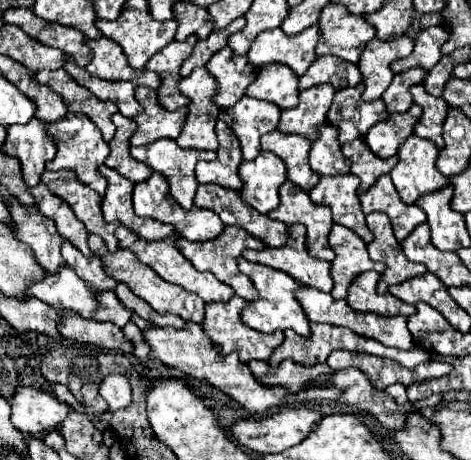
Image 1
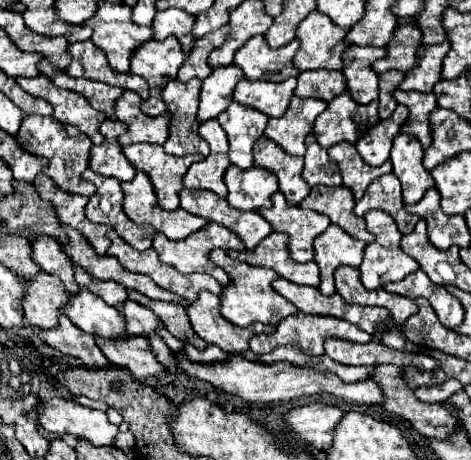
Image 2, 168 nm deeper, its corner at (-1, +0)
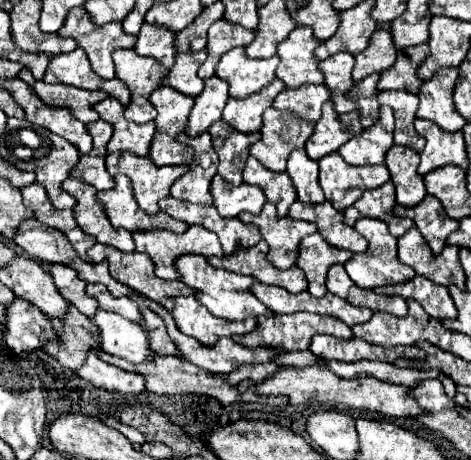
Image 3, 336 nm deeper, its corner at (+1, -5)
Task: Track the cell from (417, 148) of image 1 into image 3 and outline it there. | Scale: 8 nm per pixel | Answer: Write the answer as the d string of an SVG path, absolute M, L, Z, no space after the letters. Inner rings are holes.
M392 146L386 154L386 168L396 186L396 202L416 206L426 196L426 186L418 174L418 154L406 146Z

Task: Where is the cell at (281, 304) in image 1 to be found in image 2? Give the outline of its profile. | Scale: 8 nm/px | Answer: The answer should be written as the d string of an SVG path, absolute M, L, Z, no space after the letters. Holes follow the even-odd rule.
M222 249L210 251L210 261L214 265L222 267L230 277L230 283L226 287L222 287L222 293L220 293L220 313L228 321L232 321L232 323L236 323L240 327L246 327L246 325L256 323L256 321L276 325L280 319L298 313L298 309L288 299L284 299L282 295L278 295L272 289L270 283L274 281L274 277L278 277L276 271L270 271L266 267L262 269L262 267L250 267L246 263L238 263L238 261L230 259L226 255L226 251L222 251Z

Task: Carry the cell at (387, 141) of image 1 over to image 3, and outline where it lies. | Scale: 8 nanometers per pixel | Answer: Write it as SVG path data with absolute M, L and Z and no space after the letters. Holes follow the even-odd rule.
M374 124L372 128L360 132L344 146L340 146L338 154L352 166L368 166L368 164L384 164L384 156L392 146L390 134L382 128L382 124Z

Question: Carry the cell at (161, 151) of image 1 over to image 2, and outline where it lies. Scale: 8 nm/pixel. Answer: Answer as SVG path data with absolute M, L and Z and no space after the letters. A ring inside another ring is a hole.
M126 145L122 147L124 157L136 171L144 171L150 177L158 205L166 211L178 209L178 191L182 189L182 175L196 161L202 161L202 155L174 157L162 151L162 145Z

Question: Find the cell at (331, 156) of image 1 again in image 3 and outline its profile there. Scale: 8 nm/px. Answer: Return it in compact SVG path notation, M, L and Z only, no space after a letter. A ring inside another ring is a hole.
M304 148L292 150L292 156L288 158L288 168L286 172L290 174L294 188L298 192L300 202L324 202L324 192L318 182L318 162L308 158Z

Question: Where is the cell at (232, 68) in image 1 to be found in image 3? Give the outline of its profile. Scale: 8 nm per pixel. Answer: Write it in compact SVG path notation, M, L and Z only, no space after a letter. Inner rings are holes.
M218 76L208 78L202 94L196 96L194 100L194 108L188 118L186 134L194 138L202 134L204 130L208 130L212 122L222 118L222 110L226 102L228 102L228 84L224 84L224 80L220 80Z

